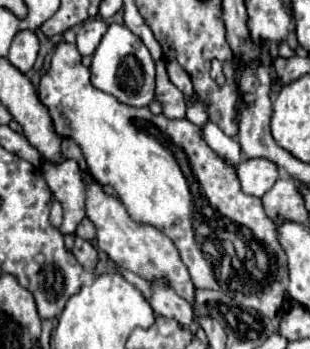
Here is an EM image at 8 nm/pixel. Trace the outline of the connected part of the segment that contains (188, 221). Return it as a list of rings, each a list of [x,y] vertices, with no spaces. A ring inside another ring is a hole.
[[[59,43],[59,47],[55,49],[55,53],[53,53],[53,59],[51,59],[51,67],[49,67],[49,71],[41,77],[41,83],[39,83],[39,97],[41,97],[41,101],[43,101],[43,105],[49,109],[49,115],[51,115],[51,119],[53,119],[53,125],[55,125],[55,131],[61,135],[61,137],[71,137],[79,147],[81,147],[81,153],[83,153],[83,157],[85,157],[85,161],[87,161],[87,165],[89,165],[89,171],[91,171],[91,175],[101,183],[101,185],[111,185],[113,189],[115,189],[115,193],[117,193],[117,197],[123,201],[123,205],[127,207],[127,211],[129,211],[129,215],[137,221],[137,223],[143,223],[143,225],[151,225],[151,227],[155,227],[155,229],[159,229],[161,233],[165,233],[173,243],[175,243],[175,247],[179,249],[179,253],[181,253],[181,259],[183,259],[183,263],[187,265],[187,269],[189,269],[189,275],[191,275],[191,279],[193,279],[193,283],[195,283],[195,287],[197,289],[215,289],[215,291],[223,291],[223,293],[229,293],[229,297],[233,297],[233,301],[237,301],[237,305],[241,305],[241,307],[251,307],[251,309],[257,309],[259,313],[265,313],[265,317],[269,317],[269,319],[273,319],[273,317],[281,317],[281,315],[285,315],[285,311],[289,309],[289,295],[287,295],[287,285],[289,285],[289,269],[287,269],[287,261],[285,261],[285,251],[281,249],[281,245],[277,245],[277,225],[265,215],[265,211],[261,209],[261,199],[259,197],[251,197],[251,195],[247,195],[247,193],[243,193],[241,191],[241,187],[239,187],[239,179],[237,179],[237,173],[235,173],[235,167],[231,167],[231,165],[227,165],[215,151],[211,151],[211,147],[203,141],[203,137],[201,137],[201,127],[197,127],[197,125],[193,125],[191,121],[187,121],[187,119],[167,119],[165,115],[153,115],[151,111],[149,111],[149,107],[129,107],[129,105],[123,105],[123,103],[119,103],[113,95],[107,95],[107,93],[103,93],[103,91],[99,91],[99,89],[95,89],[93,85],[91,85],[91,81],[89,81],[89,77],[91,77],[91,71],[89,71],[89,67],[83,67],[81,65],[81,55],[79,55],[79,51],[77,51],[77,47],[75,45],[71,45],[71,43]],[[241,255],[245,255],[245,271],[241,269],[241,271],[237,271],[237,269],[227,269],[225,265],[227,263],[237,263],[237,257],[241,257]]]

